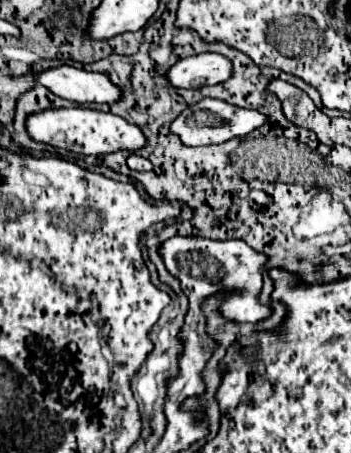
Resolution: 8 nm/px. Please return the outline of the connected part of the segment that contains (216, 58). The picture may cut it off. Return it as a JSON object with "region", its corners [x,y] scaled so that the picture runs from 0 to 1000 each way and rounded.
{"region":[[[573,117],[504,135],[476,157],[476,179],[510,196],[618,188],[658,166],[658,135],[618,117]]]}

